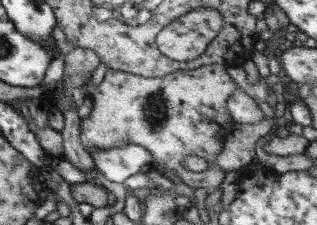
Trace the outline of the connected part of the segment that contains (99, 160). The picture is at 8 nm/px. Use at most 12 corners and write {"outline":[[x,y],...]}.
{"outline":[[142,145],[94,147],[98,171],[124,183],[152,163]]}

